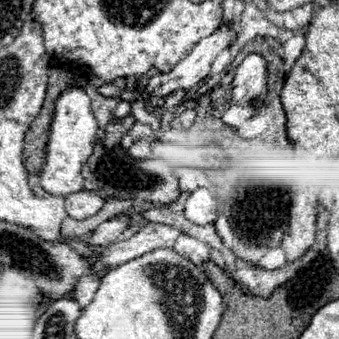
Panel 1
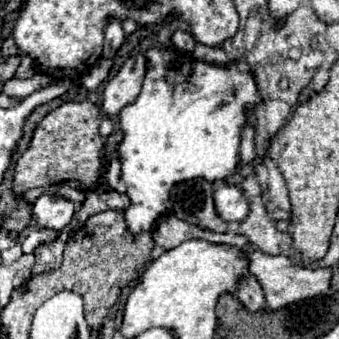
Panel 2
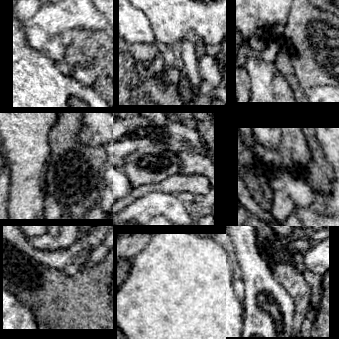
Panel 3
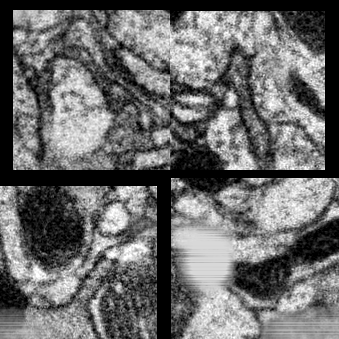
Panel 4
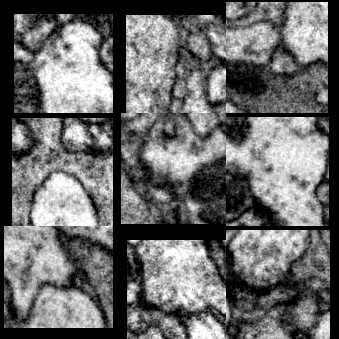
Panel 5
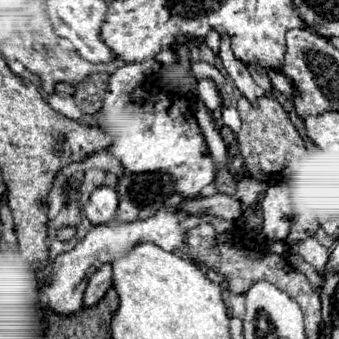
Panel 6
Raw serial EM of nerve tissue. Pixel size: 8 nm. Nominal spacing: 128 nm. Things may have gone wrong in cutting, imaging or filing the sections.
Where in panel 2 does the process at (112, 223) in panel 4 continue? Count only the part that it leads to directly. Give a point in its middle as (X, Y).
(230, 202)

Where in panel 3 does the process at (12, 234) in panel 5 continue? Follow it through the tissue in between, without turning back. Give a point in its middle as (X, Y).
(188, 311)

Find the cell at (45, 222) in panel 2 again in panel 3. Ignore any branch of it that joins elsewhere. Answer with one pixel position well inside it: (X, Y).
(284, 206)

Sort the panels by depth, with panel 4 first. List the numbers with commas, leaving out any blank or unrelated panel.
4, 1, 3, 6, 2, 5

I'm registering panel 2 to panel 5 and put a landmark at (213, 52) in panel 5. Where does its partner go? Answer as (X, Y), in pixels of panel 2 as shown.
(244, 170)

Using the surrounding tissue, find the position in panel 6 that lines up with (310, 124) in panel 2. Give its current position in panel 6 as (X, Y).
(32, 119)

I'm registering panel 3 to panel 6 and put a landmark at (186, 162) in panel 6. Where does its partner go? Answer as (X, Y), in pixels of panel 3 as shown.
(174, 147)

